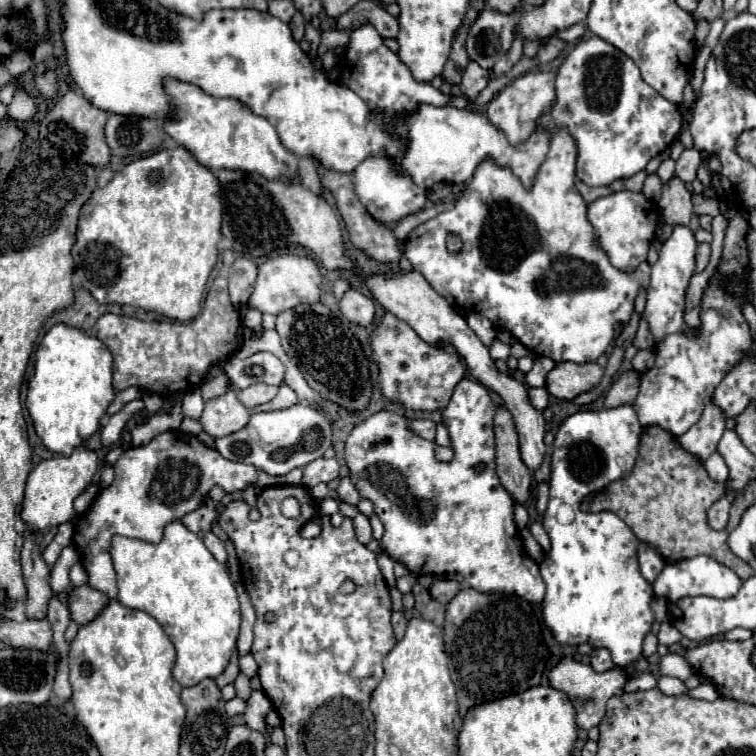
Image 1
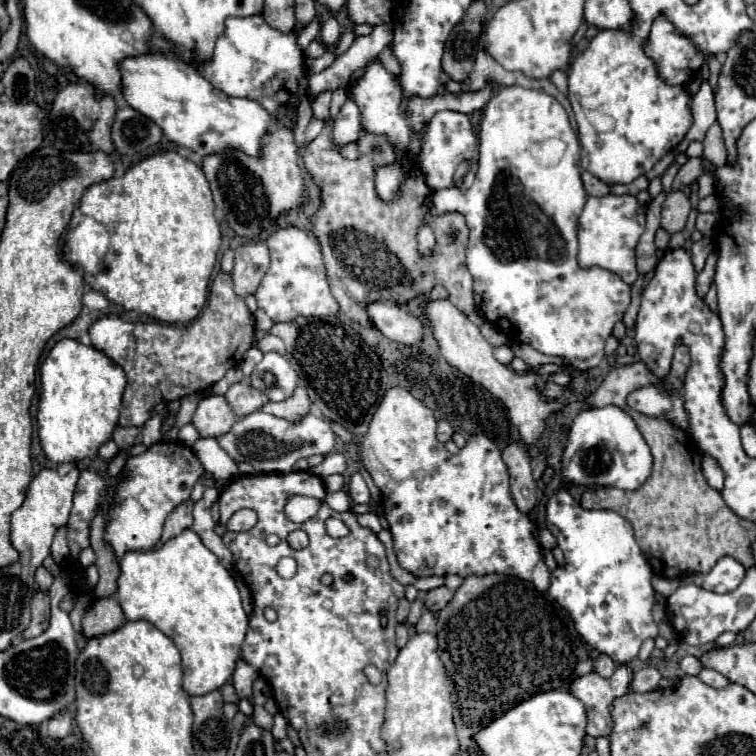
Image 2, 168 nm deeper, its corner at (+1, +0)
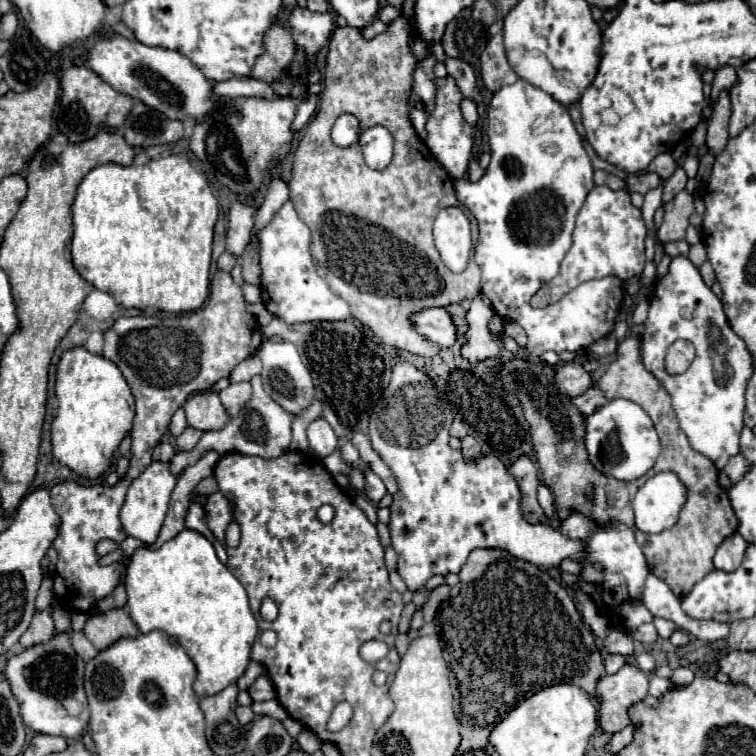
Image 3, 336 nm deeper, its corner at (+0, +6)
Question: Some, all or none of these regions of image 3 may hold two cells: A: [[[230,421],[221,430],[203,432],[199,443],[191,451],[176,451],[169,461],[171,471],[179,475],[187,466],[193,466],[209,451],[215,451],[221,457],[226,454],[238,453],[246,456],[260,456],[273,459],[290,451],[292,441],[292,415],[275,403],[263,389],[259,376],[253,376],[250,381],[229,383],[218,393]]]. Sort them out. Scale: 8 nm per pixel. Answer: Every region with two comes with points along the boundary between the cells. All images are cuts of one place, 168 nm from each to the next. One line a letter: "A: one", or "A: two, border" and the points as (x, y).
A: two, border (250, 381), (250, 398), (238, 413), (230, 418)

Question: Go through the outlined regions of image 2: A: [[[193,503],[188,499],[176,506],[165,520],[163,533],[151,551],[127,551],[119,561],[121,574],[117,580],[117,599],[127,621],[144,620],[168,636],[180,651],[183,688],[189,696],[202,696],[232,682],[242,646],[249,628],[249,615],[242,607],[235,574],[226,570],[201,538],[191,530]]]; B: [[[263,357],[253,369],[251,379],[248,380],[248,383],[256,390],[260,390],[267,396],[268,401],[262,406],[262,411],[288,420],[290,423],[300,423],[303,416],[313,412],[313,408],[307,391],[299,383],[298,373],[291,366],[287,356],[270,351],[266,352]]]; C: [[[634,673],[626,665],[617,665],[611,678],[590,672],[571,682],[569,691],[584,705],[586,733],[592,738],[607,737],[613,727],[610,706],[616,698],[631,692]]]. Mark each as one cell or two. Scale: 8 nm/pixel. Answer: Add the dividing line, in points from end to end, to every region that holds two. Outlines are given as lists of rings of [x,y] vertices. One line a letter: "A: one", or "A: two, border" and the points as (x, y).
A: two, border (190, 529), (184, 529), (155, 549)
B: two, border (299, 383), (286, 399), (282, 401), (268, 400)
C: one

